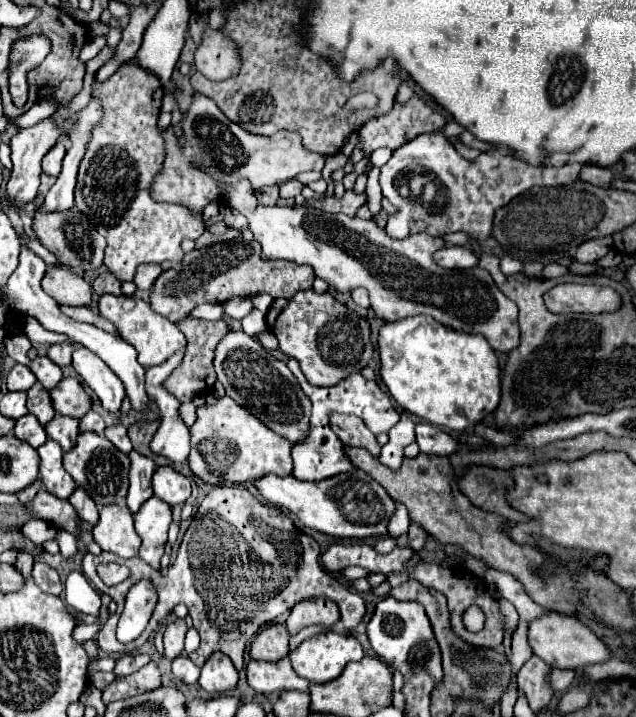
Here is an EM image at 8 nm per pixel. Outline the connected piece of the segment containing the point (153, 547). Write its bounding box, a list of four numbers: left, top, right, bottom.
[135,497,171,569]

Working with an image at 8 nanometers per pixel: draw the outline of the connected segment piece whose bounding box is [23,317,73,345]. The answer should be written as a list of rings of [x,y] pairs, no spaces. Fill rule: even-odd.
[[[31,317],[23,319],[23,329],[25,335],[31,342],[45,343],[47,345],[62,343],[63,341],[73,342],[73,340],[69,339],[66,335],[53,333],[44,329],[37,320]]]

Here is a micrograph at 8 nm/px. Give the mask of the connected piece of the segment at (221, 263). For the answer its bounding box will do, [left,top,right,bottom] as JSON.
[151,237,315,321]

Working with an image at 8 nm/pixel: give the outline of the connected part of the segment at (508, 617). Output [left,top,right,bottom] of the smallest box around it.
[497,599,519,633]

